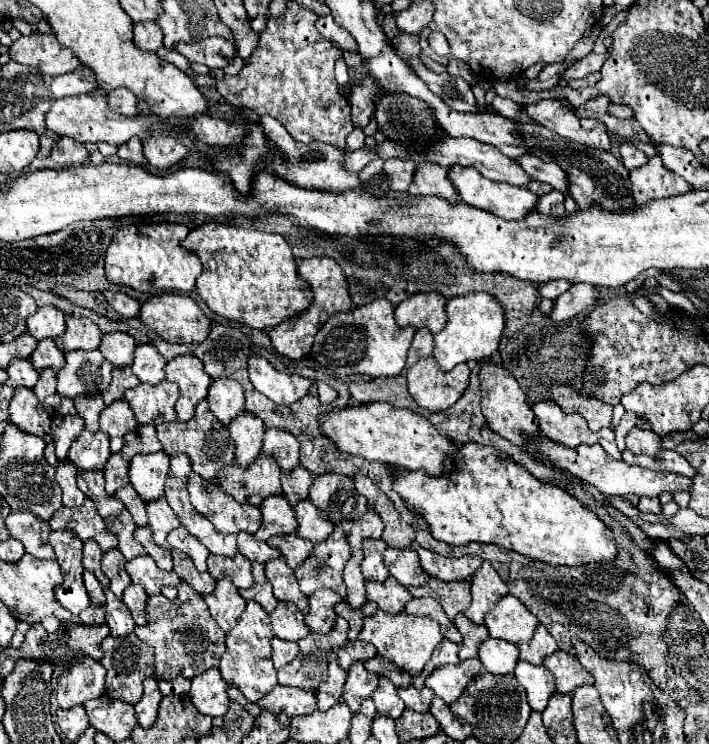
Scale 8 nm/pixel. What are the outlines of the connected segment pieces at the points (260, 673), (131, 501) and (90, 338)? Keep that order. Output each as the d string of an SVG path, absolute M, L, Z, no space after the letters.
M248 601L246 611L242 613L238 625L226 637L226 653L220 659L220 673L226 683L236 685L244 693L244 697L252 703L258 703L266 693L270 693L270 689L278 685L276 669L272 667L272 657L270 657L272 637L274 633L270 627L270 619L256 601Z
M126 485L126 487L118 489L118 491L114 493L114 497L118 497L118 499L124 503L124 507L130 511L130 515L134 517L134 521L136 521L138 527L146 527L146 525L148 525L146 505L144 505L144 501L138 497L138 493L134 491L132 485Z
M66 317L66 333L56 341L56 345L64 353L74 349L92 351L98 349L100 341L102 341L102 333L90 319Z

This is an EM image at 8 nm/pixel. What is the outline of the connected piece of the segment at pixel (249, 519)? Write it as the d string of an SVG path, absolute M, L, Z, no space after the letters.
M190 473L188 491L194 509L204 515L218 533L238 535L240 531L246 531L254 535L258 531L262 521L262 513L258 507L238 503L222 491L210 489L210 485L202 481L202 477L198 477L196 473Z

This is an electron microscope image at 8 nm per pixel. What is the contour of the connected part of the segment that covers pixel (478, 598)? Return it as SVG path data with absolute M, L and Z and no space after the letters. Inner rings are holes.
M484 561L482 567L474 573L470 585L472 585L472 605L470 609L466 609L464 615L474 623L484 623L484 615L504 595L508 595L508 587L488 561Z

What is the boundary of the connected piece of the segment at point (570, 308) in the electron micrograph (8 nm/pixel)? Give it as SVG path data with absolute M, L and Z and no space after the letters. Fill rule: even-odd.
M574 283L566 293L562 293L554 301L554 309L548 315L548 319L558 325L562 321L568 321L580 313L586 313L598 303L598 293L592 285L586 283Z

